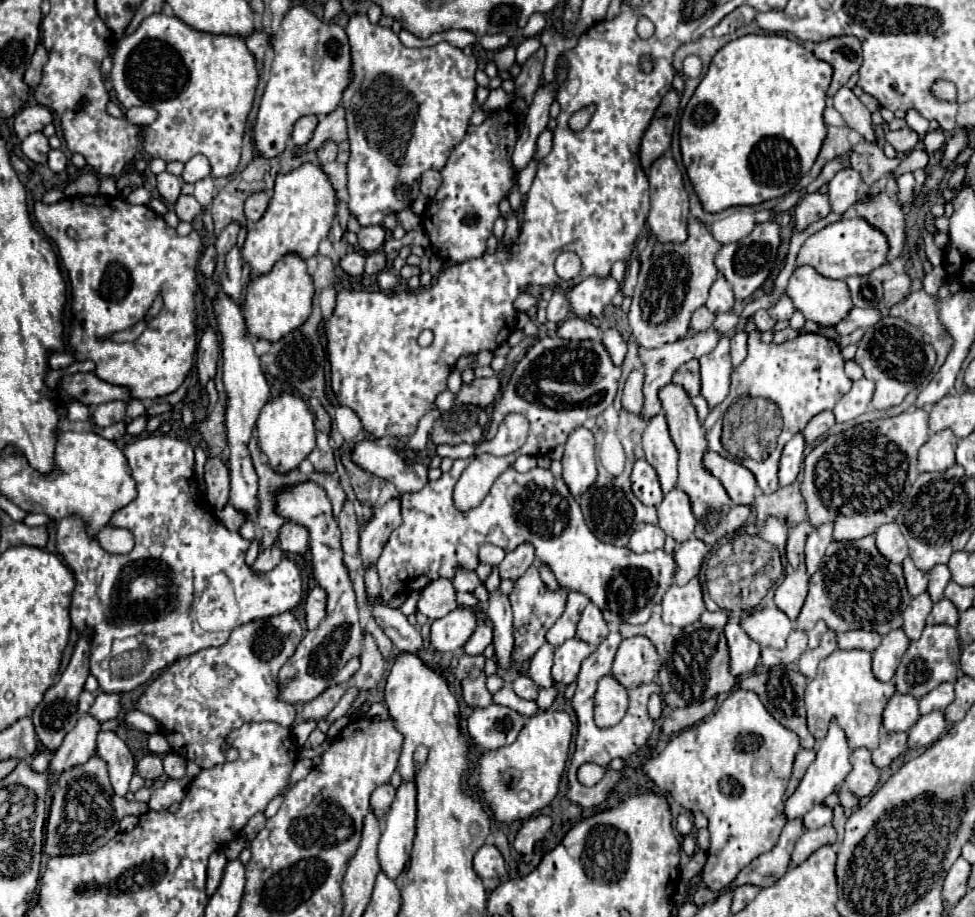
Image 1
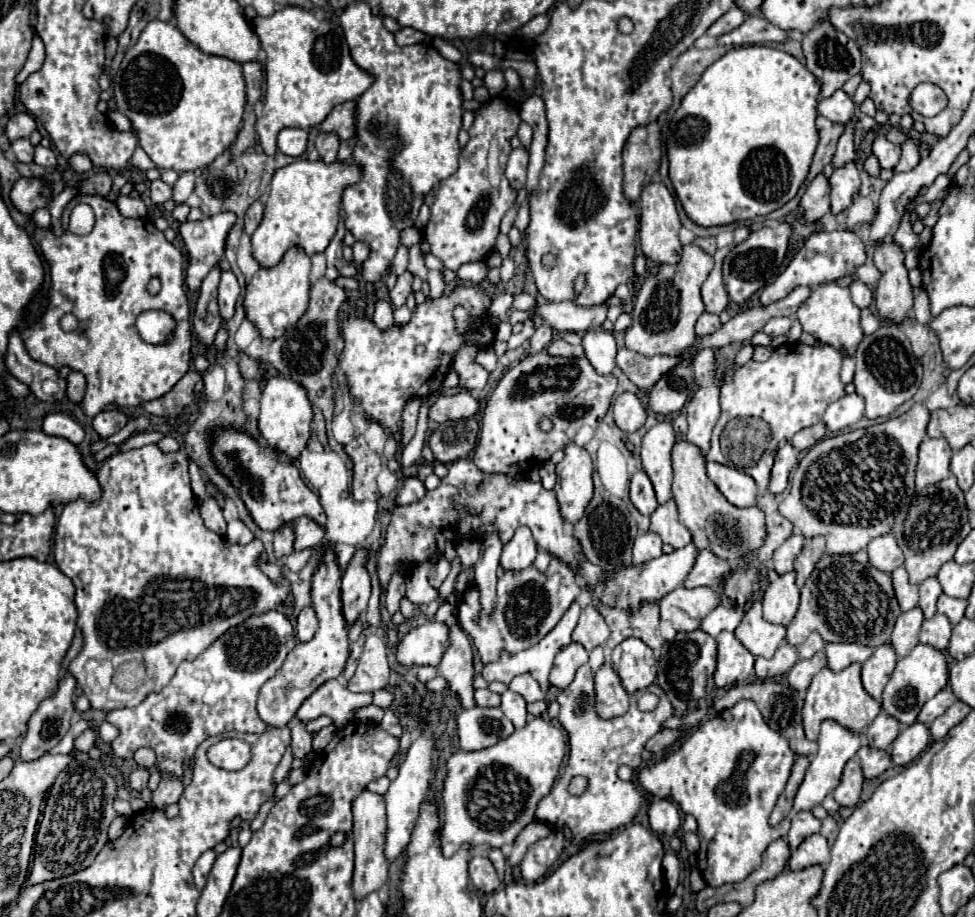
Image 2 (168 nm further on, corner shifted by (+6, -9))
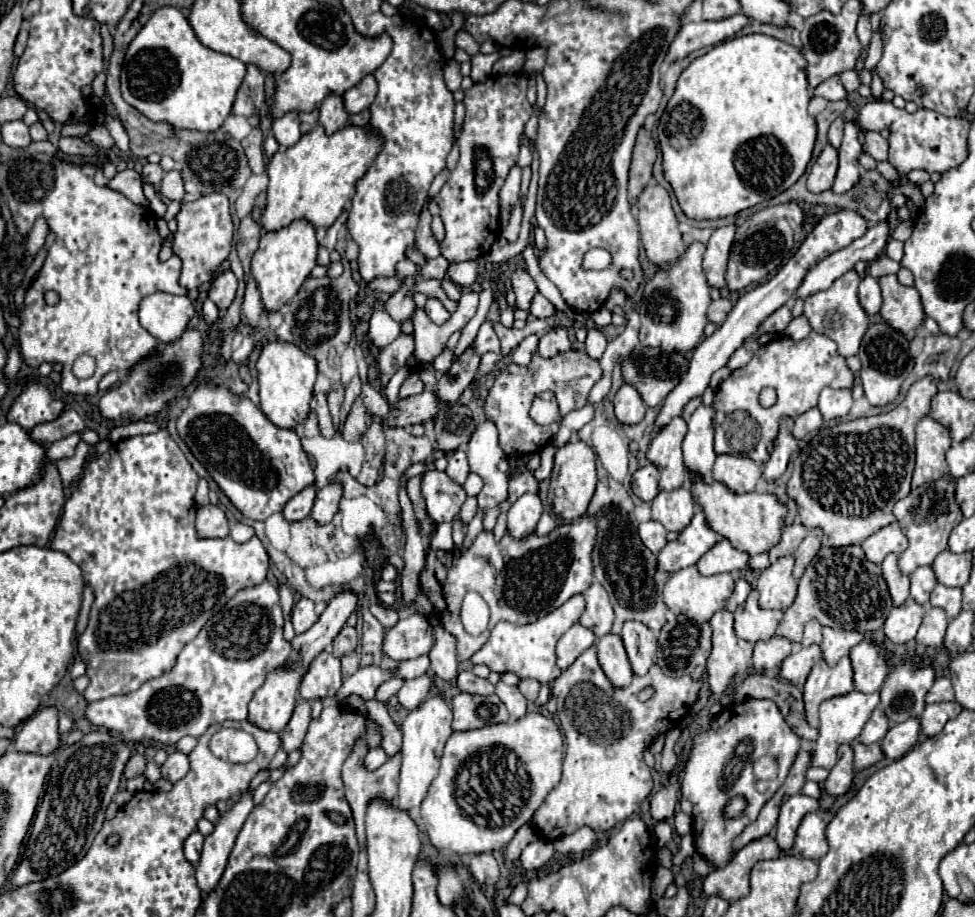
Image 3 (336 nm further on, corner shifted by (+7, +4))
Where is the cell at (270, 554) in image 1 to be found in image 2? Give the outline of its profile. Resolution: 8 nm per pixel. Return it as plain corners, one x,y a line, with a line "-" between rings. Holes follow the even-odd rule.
287,522
275,532
273,546
275,546
275,554
279,558
293,552
293,544
295,544
295,530
293,528
295,528
295,522

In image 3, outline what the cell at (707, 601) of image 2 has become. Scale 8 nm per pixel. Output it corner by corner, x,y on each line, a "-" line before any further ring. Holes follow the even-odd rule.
686,567
674,575
670,575
670,579
664,585
664,603
670,611
674,611
676,615
686,615
688,619
694,619
696,623
706,623
710,621
710,617
720,611
724,607
724,601
730,597
734,589
734,577
730,573
718,573
718,575
710,575
704,577
696,571
696,567

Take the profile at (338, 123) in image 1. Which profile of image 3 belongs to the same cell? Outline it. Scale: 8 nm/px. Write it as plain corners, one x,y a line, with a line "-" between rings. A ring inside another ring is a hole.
366,75
356,87
348,89
344,95
344,107
348,113
362,113
376,99
376,81
372,75

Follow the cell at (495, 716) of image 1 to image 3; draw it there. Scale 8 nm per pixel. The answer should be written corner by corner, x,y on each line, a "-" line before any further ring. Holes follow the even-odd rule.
460,693
452,699
452,711
454,711
454,721
452,721
454,731
472,731
486,725
508,721
506,705
498,699
498,695
482,697
482,695

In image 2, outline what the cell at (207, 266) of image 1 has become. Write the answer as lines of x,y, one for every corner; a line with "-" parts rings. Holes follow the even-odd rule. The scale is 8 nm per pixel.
219,212
199,222
187,220
179,226
179,234
183,236
189,260
185,282
191,292
199,290
209,270
223,260
225,240
235,220
237,216
233,212

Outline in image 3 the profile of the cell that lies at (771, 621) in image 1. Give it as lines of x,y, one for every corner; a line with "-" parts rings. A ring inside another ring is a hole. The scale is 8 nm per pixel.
750,591
748,599
734,613
734,629
740,639
750,643
768,641
774,637
778,623
782,621
782,611
762,609
758,605
758,591

